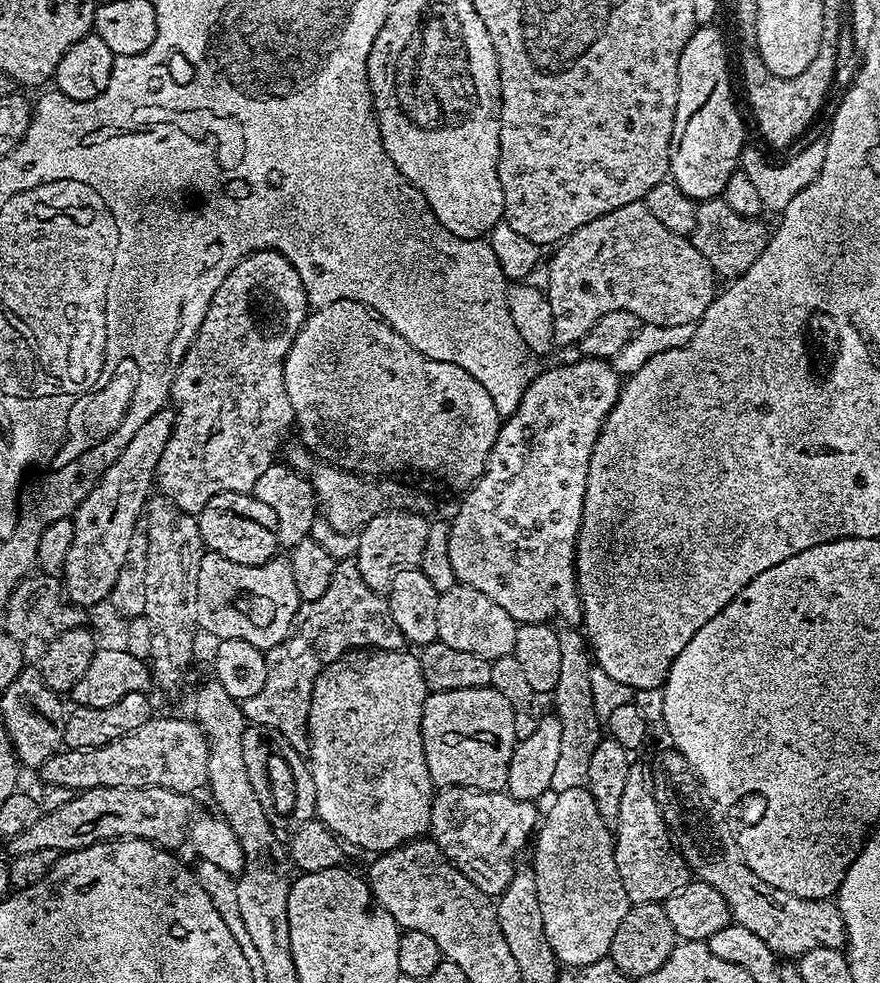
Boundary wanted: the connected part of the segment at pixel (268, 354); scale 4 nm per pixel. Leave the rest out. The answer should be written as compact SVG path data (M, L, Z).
M274 251L251 252L230 274L226 276L226 282L218 288L210 306L206 310L206 318L202 318L202 326L194 338L194 342L188 348L188 353L182 358L180 369L176 372L176 377L172 383L171 399L180 403L178 415L176 417L176 427L172 429L170 442L166 444L166 450L162 454L160 464L156 468L158 477L158 488L161 493L166 494L168 502L174 509L182 513L197 514L202 510L206 502L215 495L223 492L251 493L254 482L266 474L266 470L277 459L276 447L280 444L280 436L288 432L288 427L294 424L294 413L292 403L286 394L284 385L284 359L298 334L298 330L304 325L304 319L308 317L310 305L308 295L302 286L302 278L298 278L298 270L282 254Z

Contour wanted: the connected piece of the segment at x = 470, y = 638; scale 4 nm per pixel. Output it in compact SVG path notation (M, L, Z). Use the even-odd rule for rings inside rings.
M457 582L453 588L440 593L438 602L438 639L454 650L470 650L470 654L482 654L487 660L497 660L512 655L518 625L498 602L486 598L482 590Z

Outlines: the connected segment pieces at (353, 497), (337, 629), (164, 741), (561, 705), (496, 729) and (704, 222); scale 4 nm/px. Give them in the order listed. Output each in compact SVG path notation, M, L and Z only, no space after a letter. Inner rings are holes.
M300 448L290 459L291 467L301 474L310 473L312 489L316 491L319 511L328 519L328 524L336 532L352 532L364 527L385 507L384 500L380 497L380 488L375 484L375 479L349 470L335 462L329 462L325 468L316 468L311 472L312 456L306 449Z
M341 557L336 564L334 575L330 580L329 589L321 598L305 600L296 612L296 623L293 632L279 643L278 646L265 649L266 681L260 694L243 701L244 719L249 725L261 724L267 728L278 730L288 743L301 753L307 753L308 722L310 702L313 698L314 682L320 676L326 664L332 663L337 657L361 647L389 648L401 641L401 635L393 624L393 616L389 613L387 599L379 592L366 586L353 557Z
M164 716L161 720L159 720L159 718L147 720L147 722L138 730L134 730L130 734L126 734L122 738L110 742L106 746L94 746L93 748L69 748L57 752L56 755L51 756L43 766L43 783L45 785L57 784L58 786L66 786L73 790L83 790L86 788L113 788L114 786L158 786L159 788L165 788L166 790L192 794L195 793L195 788L201 787L203 789L208 783L208 754L208 738L205 736L203 729L195 719L189 718L189 720L179 720L176 716Z
M559 625L556 628L558 646L561 649L561 673L558 686L552 693L555 715L562 722L561 753L558 754L557 767L551 778L551 789L557 793L562 790L581 788L587 783L590 759L602 738L599 720L594 713L591 700L589 670L592 660L585 635L575 625Z
M497 688L432 692L424 703L420 729L426 766L437 789L471 788L477 792L507 789L510 760L518 741L512 707Z
M723 198L703 201L696 210L696 229L691 234L691 242L700 251L702 258L710 262L717 277L735 278L741 276L754 262L758 254L766 250L770 228L763 224L763 219L748 219L736 213Z

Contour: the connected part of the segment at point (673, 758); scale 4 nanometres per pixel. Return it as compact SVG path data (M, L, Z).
M675 750L667 751L658 753L652 760L650 787L672 835L672 843L687 862L689 873L695 879L714 886L714 890L718 890L726 900L731 919L762 938L777 957L799 958L815 948L843 949L846 941L839 903L832 898L803 900L762 882L762 878L746 866L733 829L728 829L724 821L725 813L720 805L710 798L684 757Z

